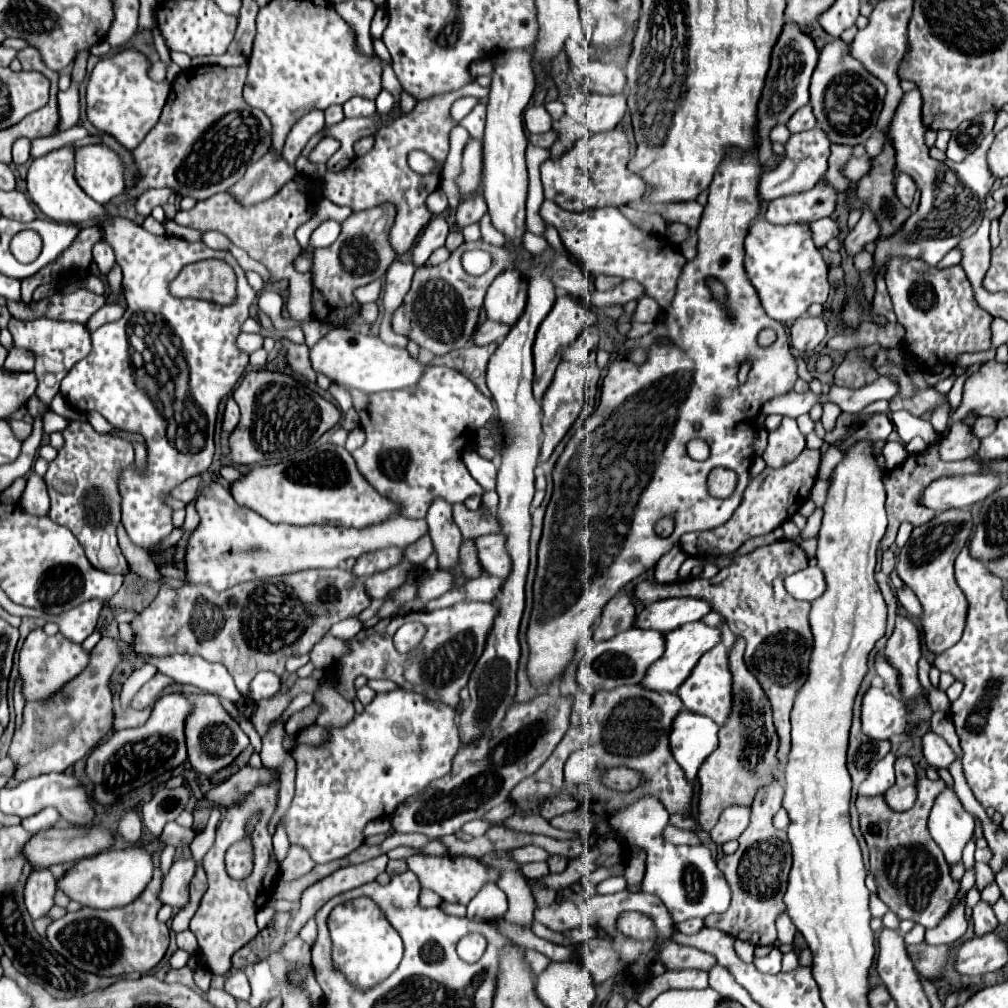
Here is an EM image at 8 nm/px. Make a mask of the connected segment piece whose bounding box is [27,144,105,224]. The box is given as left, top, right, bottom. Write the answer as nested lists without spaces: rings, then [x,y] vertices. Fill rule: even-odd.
[[[67,144],[59,150],[49,152],[43,158],[37,158],[31,162],[29,174],[27,174],[27,192],[29,198],[39,206],[43,214],[47,214],[55,222],[69,222],[79,224],[85,220],[99,220],[103,216],[103,206],[93,202],[81,186],[75,182],[75,144]]]

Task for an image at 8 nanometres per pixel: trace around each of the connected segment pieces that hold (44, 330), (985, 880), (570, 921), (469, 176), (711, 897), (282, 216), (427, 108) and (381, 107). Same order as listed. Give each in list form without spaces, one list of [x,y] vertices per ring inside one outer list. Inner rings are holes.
[[[35,318],[35,320],[11,320],[9,332],[13,334],[15,346],[27,348],[35,354],[35,374],[37,374],[37,392],[35,396],[43,406],[49,408],[51,400],[59,394],[59,384],[67,376],[67,370],[73,368],[75,362],[85,358],[92,348],[89,330],[79,322],[67,320],[51,320],[51,318]]]
[[[975,864],[975,878],[977,878],[977,886],[979,886],[979,890],[983,890],[989,882],[993,882],[993,878],[995,878],[995,874],[993,874],[993,870],[989,868],[989,864]]]
[[[555,902],[547,908],[537,908],[535,922],[547,926],[553,932],[565,932],[571,928],[577,928],[581,922],[581,916],[573,902]]]
[[[471,140],[463,150],[463,174],[457,178],[461,196],[473,194],[481,186],[481,142]]]
[[[645,796],[609,820],[617,828],[617,832],[627,838],[629,844],[643,846],[647,850],[647,868],[639,888],[661,898],[675,924],[681,924],[691,918],[707,918],[709,914],[721,914],[723,910],[727,910],[727,906],[731,904],[731,888],[727,886],[723,872],[717,868],[717,862],[713,860],[709,848],[675,846],[663,838],[663,830],[665,826],[669,826],[667,814],[637,818],[637,812],[667,812],[667,810],[657,798]]]
[[[299,180],[287,182],[273,198],[263,200],[255,206],[243,206],[231,198],[231,192],[215,194],[203,202],[197,202],[195,208],[191,210],[179,210],[175,216],[175,222],[181,226],[191,226],[195,230],[207,232],[207,230],[217,230],[225,234],[235,246],[243,248],[253,260],[261,262],[273,276],[273,280],[283,280],[287,278],[292,289],[292,297],[288,297],[287,310],[295,322],[311,322],[313,310],[311,310],[311,275],[308,273],[299,273],[293,268],[293,260],[301,254],[301,246],[295,240],[295,230],[309,222],[309,218],[315,212],[315,204],[319,198],[303,190],[299,186]],[[307,296],[307,298],[303,298]]]
[[[475,80],[467,86],[439,94],[439,98],[431,96],[427,100],[419,100],[417,106],[411,110],[411,114],[395,120],[387,128],[381,128],[375,136],[375,146],[369,154],[351,160],[351,164],[341,170],[339,174],[327,172],[323,178],[323,194],[337,206],[351,206],[353,212],[367,210],[371,206],[393,202],[397,206],[397,218],[391,228],[389,240],[393,250],[401,256],[405,254],[413,242],[417,240],[419,232],[427,226],[427,222],[433,218],[431,210],[427,208],[427,196],[439,188],[441,178],[441,164],[447,158],[449,152],[449,132],[457,126],[457,122],[451,118],[451,104],[461,96],[475,96],[485,98],[489,94],[487,88],[479,86]],[[411,150],[423,150],[435,160],[435,168],[429,174],[417,174],[407,166],[407,154]]]
[[[383,88],[383,90],[379,92],[379,96],[377,96],[375,102],[377,102],[377,110],[379,110],[379,112],[387,112],[387,110],[391,110],[391,108],[395,106],[397,100],[395,100],[395,96],[393,96],[389,90]]]

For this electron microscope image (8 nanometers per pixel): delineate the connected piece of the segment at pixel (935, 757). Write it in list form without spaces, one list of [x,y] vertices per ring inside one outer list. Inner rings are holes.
[[[927,732],[923,738],[921,738],[921,746],[923,746],[923,756],[925,760],[931,764],[931,766],[937,766],[937,768],[947,768],[953,760],[955,760],[955,754],[953,750],[949,748],[949,744],[937,736],[935,732]]]

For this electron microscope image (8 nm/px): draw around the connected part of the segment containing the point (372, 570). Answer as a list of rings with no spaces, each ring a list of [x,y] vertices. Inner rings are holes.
[[[395,546],[373,550],[373,552],[361,554],[357,558],[357,564],[353,566],[353,574],[367,578],[371,574],[377,574],[377,572],[397,566],[401,562],[401,558],[403,558],[403,552],[401,552],[401,548],[395,548]]]

